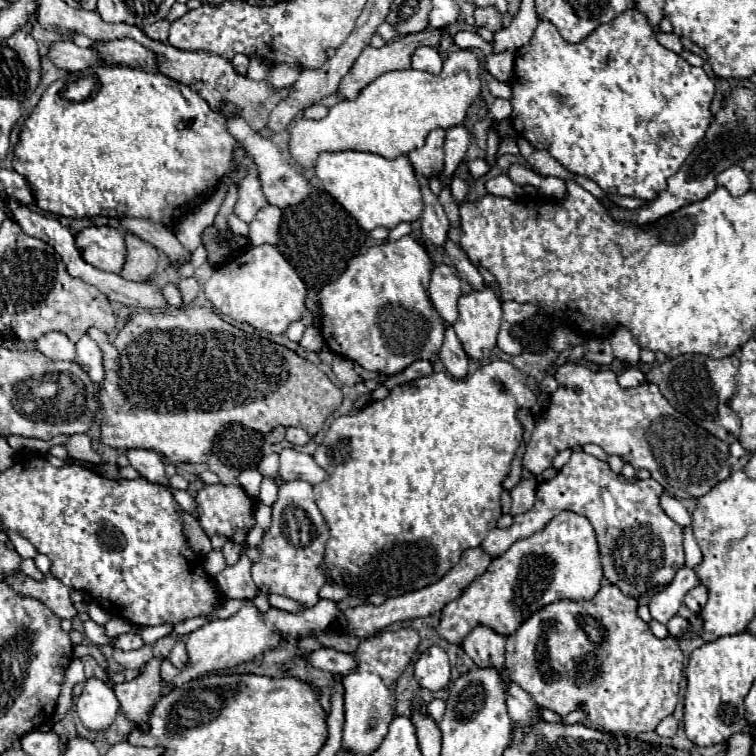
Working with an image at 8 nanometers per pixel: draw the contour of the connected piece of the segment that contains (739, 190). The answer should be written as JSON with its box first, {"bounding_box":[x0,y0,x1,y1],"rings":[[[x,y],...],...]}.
{"bounding_box":[717,165,751,197],"rings":[[[731,165],[731,167],[725,169],[723,173],[719,173],[719,175],[717,175],[717,183],[723,185],[733,197],[745,195],[745,193],[751,189],[749,177],[747,177],[747,173],[743,171],[743,167],[739,167],[739,165]]]}

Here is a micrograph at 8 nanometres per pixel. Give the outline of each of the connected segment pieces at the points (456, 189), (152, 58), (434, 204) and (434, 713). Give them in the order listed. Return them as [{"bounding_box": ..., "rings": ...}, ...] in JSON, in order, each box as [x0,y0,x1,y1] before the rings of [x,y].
[{"bounding_box":[451,177,469,205],"rings":[[[455,177],[455,179],[451,181],[451,195],[453,195],[453,201],[455,201],[455,205],[463,203],[463,199],[467,197],[467,191],[469,191],[469,187],[467,187],[467,183],[465,183],[463,179]]]},{"bounding_box":[95,39,159,71],"rings":[[[133,39],[97,43],[95,49],[101,51],[101,55],[105,55],[105,59],[109,59],[109,63],[113,63],[113,65],[127,65],[127,67],[155,71],[157,63],[159,63],[159,57],[151,49],[143,47],[141,43],[137,43]]]},{"bounding_box":[421,185,449,247],"rings":[[[423,185],[421,193],[423,193],[423,203],[425,203],[425,209],[421,215],[421,231],[431,243],[441,247],[443,241],[447,239],[449,219],[445,215],[443,205],[437,199],[437,195],[433,195],[433,191],[429,189],[429,185]]]},{"bounding_box":[427,699,445,721],"rings":[[[433,699],[433,701],[427,705],[427,713],[429,713],[435,721],[441,721],[443,715],[445,715],[445,701]]]}]

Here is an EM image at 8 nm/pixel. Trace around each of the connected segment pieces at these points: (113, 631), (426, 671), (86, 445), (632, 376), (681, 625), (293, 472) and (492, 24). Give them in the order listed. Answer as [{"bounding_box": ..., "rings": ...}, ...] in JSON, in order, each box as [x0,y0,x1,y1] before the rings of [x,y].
[{"bounding_box":[105,617,137,637],"rings":[[[113,617],[107,625],[105,625],[105,631],[107,635],[111,637],[117,637],[117,635],[123,635],[123,633],[137,633],[137,627],[125,619],[119,619],[119,617]]]},{"bounding_box":[415,647,451,691],"rings":[[[429,647],[415,663],[415,679],[429,691],[441,691],[451,681],[449,657],[441,647]]]},{"bounding_box":[67,435,103,463],"rings":[[[73,435],[73,437],[69,439],[67,451],[69,451],[69,457],[73,457],[73,459],[103,463],[103,457],[101,457],[97,451],[93,451],[91,441],[89,441],[87,435]]]},{"bounding_box":[617,369,646,389],"rings":[[[625,369],[625,371],[617,377],[617,381],[619,381],[621,387],[629,389],[629,387],[637,387],[637,385],[645,383],[646,378],[645,374],[641,373],[640,369]]]},{"bounding_box":[667,615,687,637],"rings":[[[675,615],[675,617],[671,617],[669,621],[667,621],[667,629],[669,629],[669,633],[673,635],[673,637],[681,637],[681,633],[687,629],[687,619],[683,619],[683,617],[679,617],[679,615]]]},{"bounding_box":[279,449,329,485],"rings":[[[283,449],[279,457],[281,457],[279,475],[283,481],[303,479],[303,481],[309,481],[311,485],[319,485],[321,481],[325,481],[329,477],[327,471],[323,467],[319,467],[315,463],[315,459],[307,453],[299,453],[295,449]]]},{"bounding_box":[473,7,503,33],"rings":[[[477,7],[475,13],[473,13],[473,17],[475,17],[475,25],[477,27],[487,27],[493,33],[503,27],[501,13],[495,7]]]}]

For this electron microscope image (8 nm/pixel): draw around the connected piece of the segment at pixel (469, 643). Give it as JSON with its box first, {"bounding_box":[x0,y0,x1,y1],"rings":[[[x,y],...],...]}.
{"bounding_box":[461,625,505,669],"rings":[[[477,625],[461,643],[463,651],[475,661],[479,667],[497,667],[503,669],[505,661],[505,637],[495,633],[491,627]]]}

